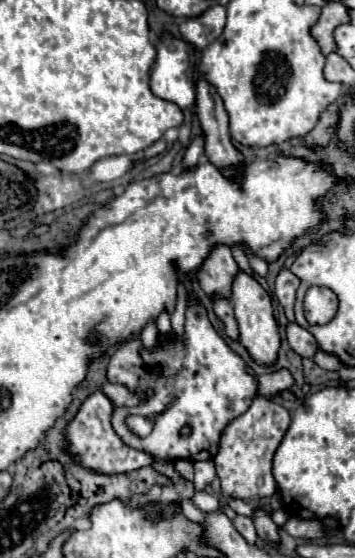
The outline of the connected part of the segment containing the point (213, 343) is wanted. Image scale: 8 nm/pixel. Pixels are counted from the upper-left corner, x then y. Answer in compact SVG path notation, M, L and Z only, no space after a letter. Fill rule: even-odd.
M191 300L185 318L183 344L171 342L147 352L141 342L133 338L115 350L107 368L109 382L125 384L131 390L145 390L149 394L149 400L137 408L115 408L113 428L125 444L139 450L149 450L157 462L173 462L175 458L213 458L217 454L223 428L233 418L241 416L257 394L255 378L247 374L245 362L233 354L225 340L213 330L205 308ZM131 414L155 418L153 432L147 438L141 438L129 430L125 418ZM183 426L189 426L191 432L183 434Z

